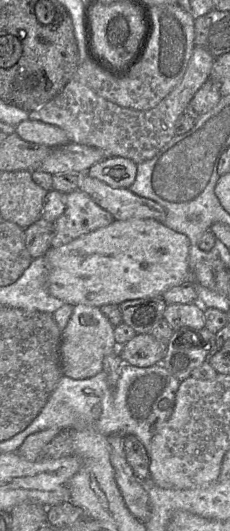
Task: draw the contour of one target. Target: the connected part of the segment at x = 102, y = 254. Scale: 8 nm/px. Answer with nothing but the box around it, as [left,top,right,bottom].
[44,219,190,307]

